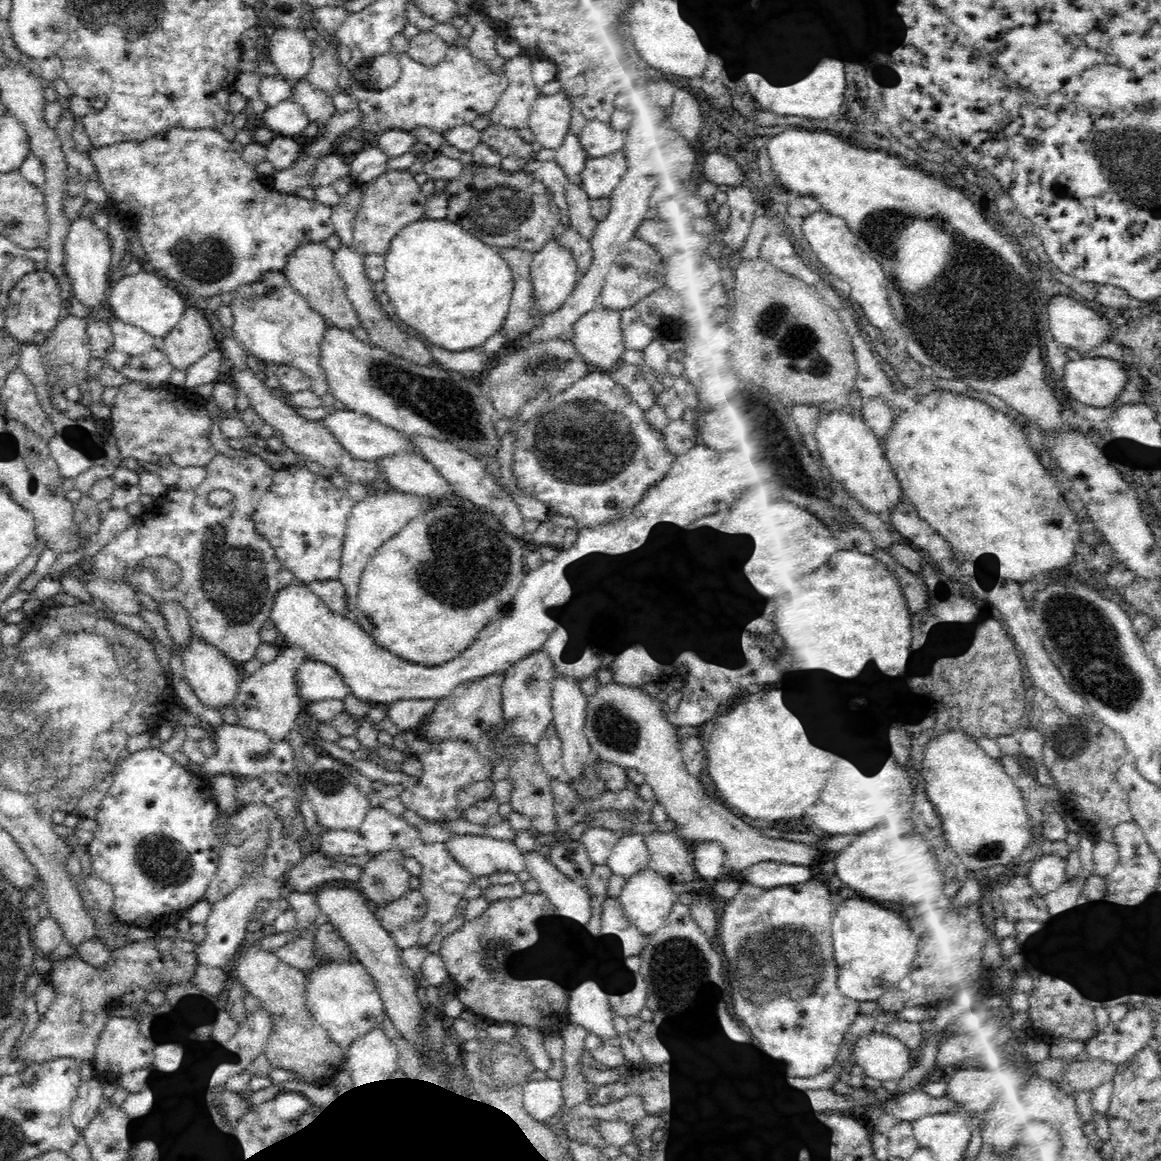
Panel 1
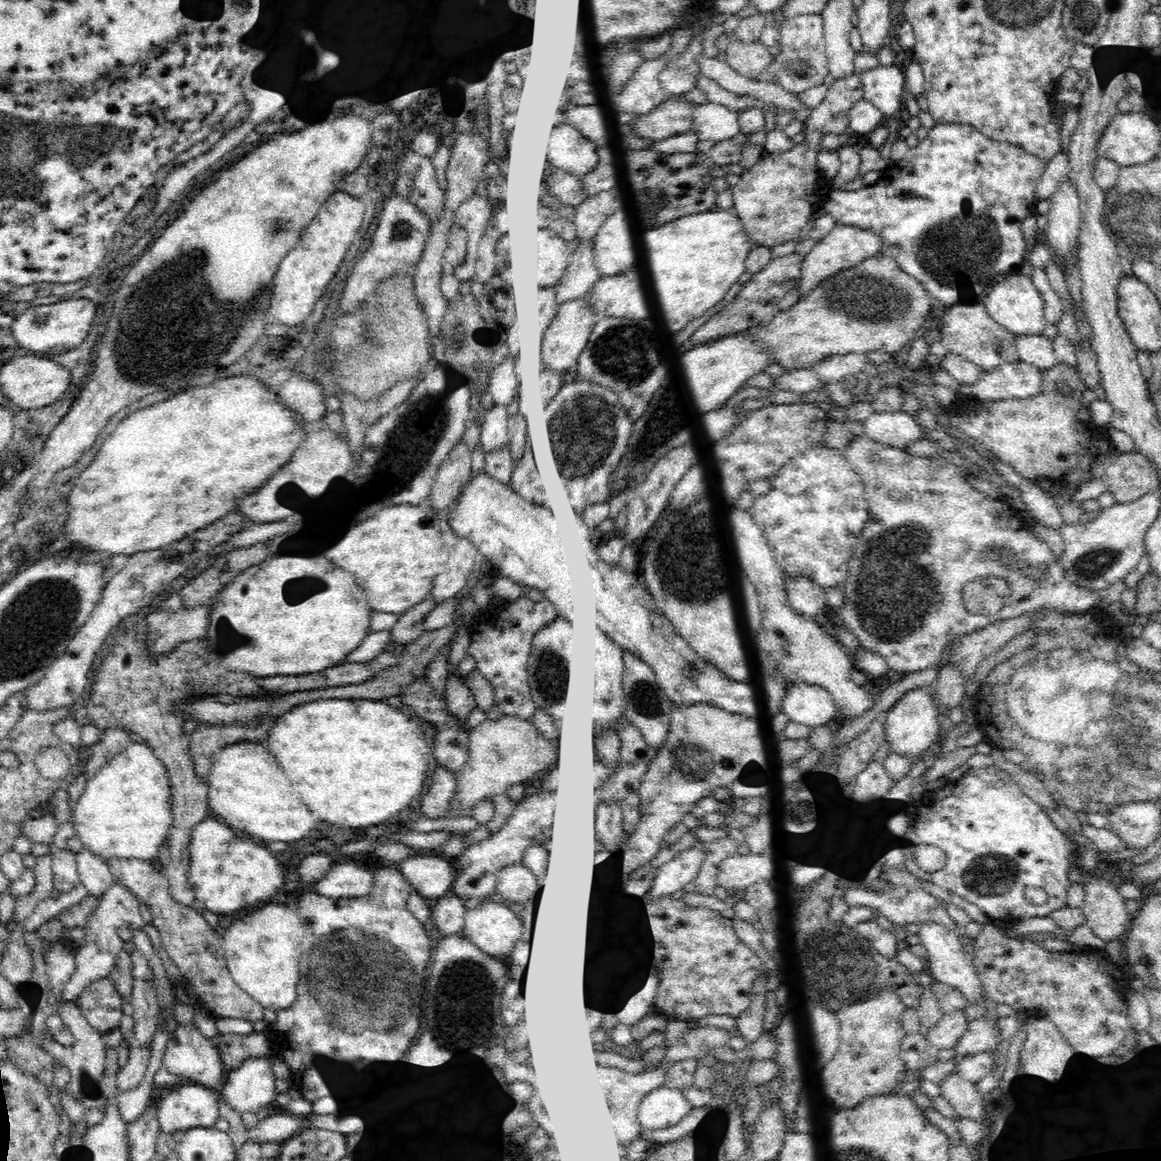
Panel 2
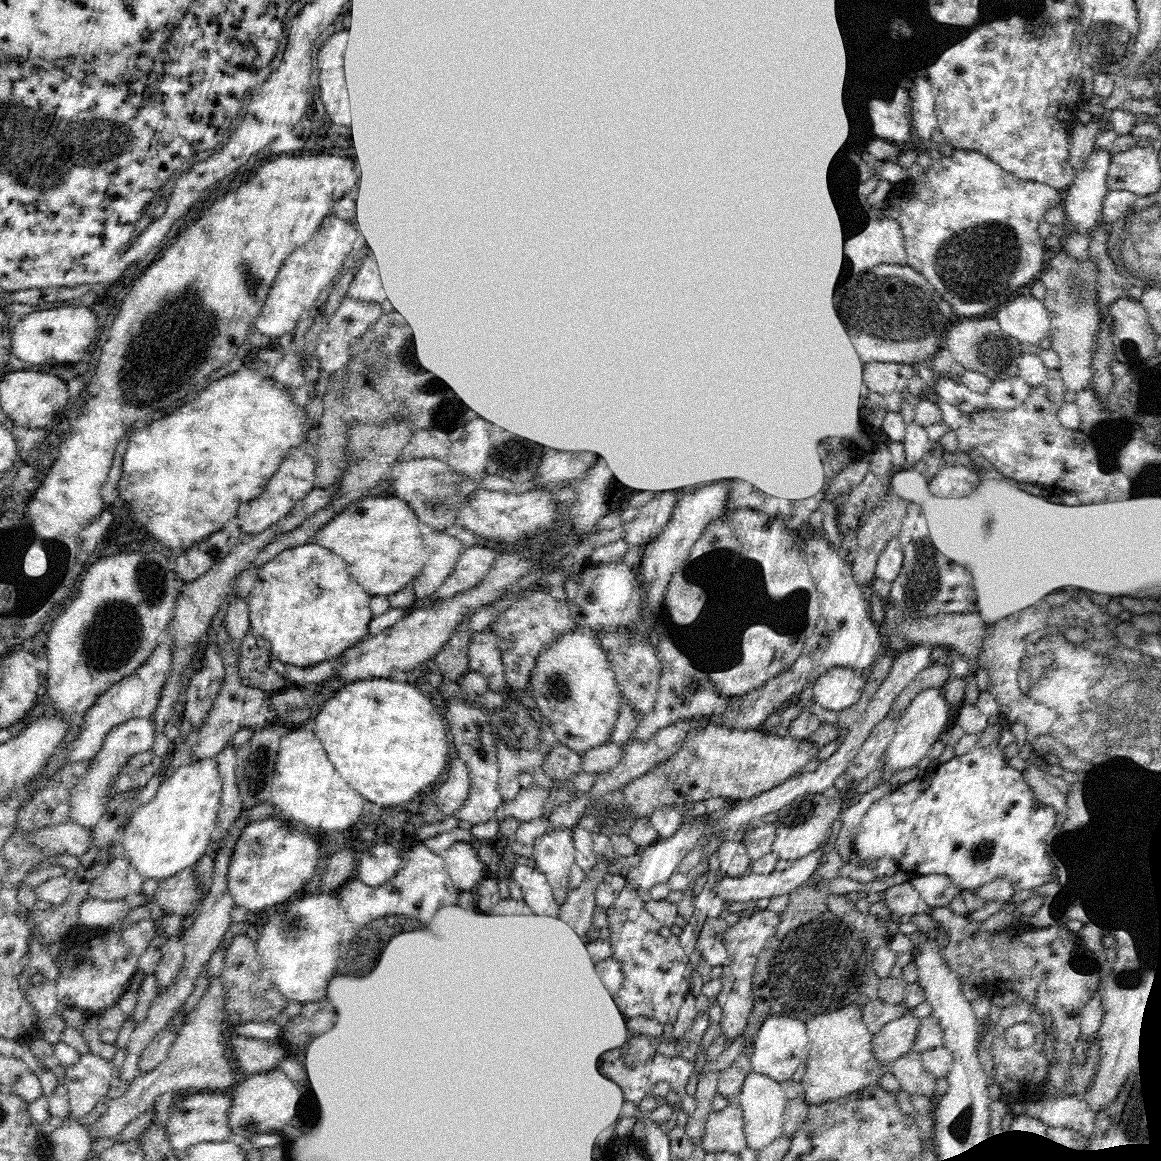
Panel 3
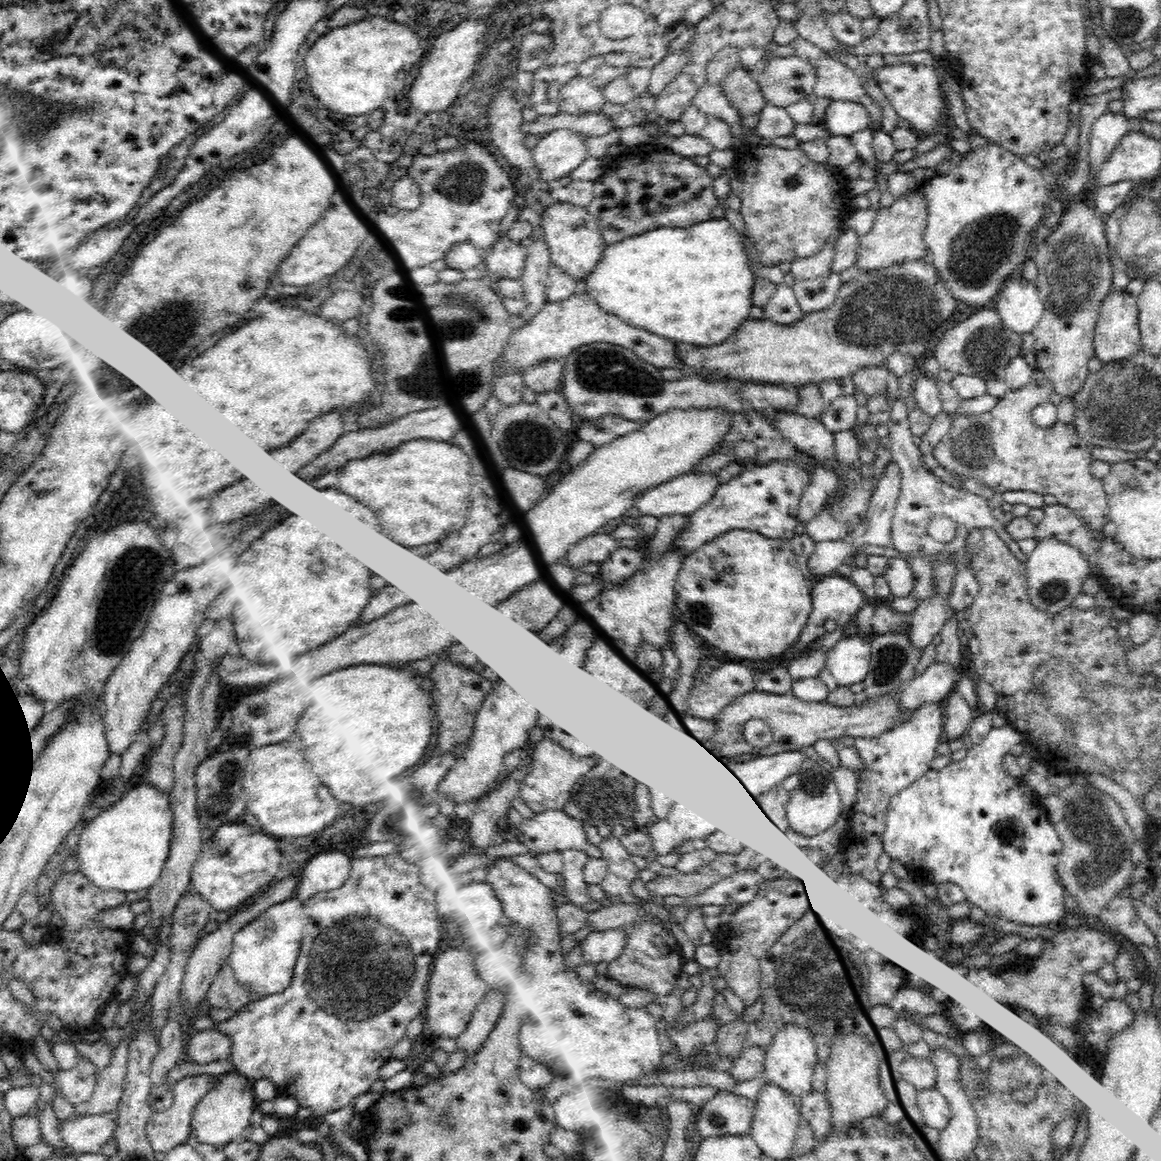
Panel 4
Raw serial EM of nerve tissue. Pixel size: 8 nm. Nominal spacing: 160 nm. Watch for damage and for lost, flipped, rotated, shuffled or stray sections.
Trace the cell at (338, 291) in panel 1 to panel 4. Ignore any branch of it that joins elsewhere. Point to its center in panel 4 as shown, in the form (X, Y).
(896, 235)

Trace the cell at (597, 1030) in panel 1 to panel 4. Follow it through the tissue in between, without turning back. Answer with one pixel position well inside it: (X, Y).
(603, 946)

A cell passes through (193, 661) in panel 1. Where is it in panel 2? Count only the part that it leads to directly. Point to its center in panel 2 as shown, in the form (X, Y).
(911, 727)

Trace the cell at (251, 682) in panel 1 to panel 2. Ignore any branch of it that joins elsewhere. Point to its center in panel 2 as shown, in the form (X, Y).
(799, 648)

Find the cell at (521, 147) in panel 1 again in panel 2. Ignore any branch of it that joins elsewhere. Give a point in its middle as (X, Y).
(671, 119)

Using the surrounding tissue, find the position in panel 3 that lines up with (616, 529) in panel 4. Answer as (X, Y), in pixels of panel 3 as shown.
(612, 536)

